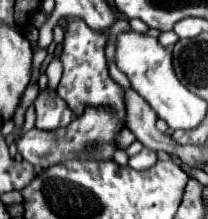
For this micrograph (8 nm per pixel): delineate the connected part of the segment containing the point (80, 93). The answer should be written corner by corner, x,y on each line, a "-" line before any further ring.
71,19
67,23
67,33
65,33
65,45
61,53
61,63
63,63
63,79
59,83
57,95
69,105
69,109
77,115
83,113
83,109
89,107
111,107
117,115
119,121
125,121
125,93
121,85
117,85
107,69
107,59
105,59
105,39
91,31
85,21

